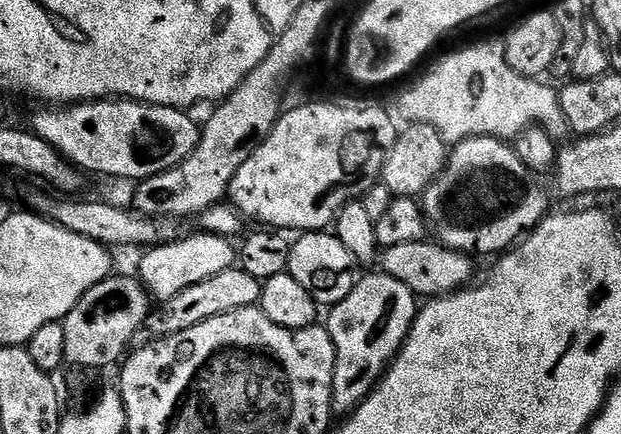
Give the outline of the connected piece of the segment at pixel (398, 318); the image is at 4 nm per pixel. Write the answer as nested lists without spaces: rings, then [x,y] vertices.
[[[385,273],[366,275],[355,282],[352,293],[344,297],[344,301],[335,303],[329,308],[327,319],[324,319],[326,332],[332,337],[332,345],[336,345],[336,373],[334,374],[333,414],[345,417],[354,412],[362,404],[363,399],[374,389],[375,383],[382,378],[394,356],[404,345],[408,333],[412,329],[414,319],[420,310],[419,296],[414,294],[404,281],[396,281],[396,277]]]

